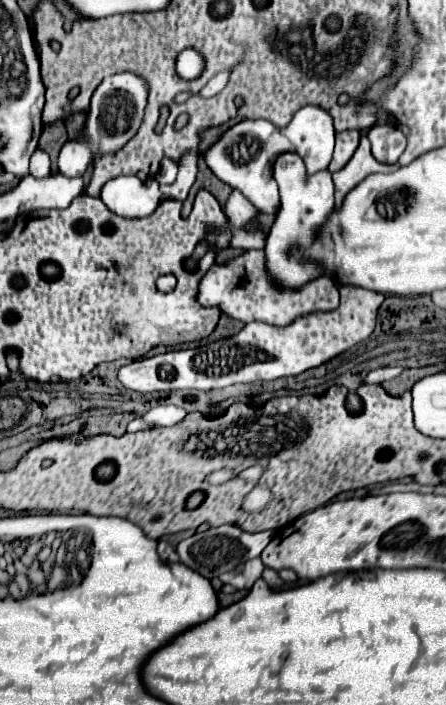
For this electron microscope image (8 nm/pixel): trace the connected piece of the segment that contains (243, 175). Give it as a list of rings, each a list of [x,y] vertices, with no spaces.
[[[243,120],[223,132],[219,140],[205,150],[203,158],[221,182],[239,190],[259,212],[275,214],[279,210],[279,190],[271,174],[275,158],[283,152],[293,152],[291,142],[285,138],[285,128],[279,128],[277,132],[277,128],[267,120]]]

